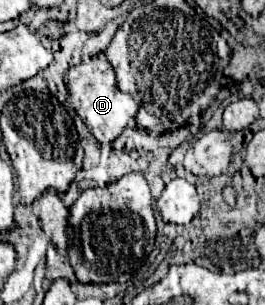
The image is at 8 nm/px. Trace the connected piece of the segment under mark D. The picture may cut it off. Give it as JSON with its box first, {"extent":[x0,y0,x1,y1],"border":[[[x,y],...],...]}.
{"extent":[65,53,139,145],"border":[[[103,53],[93,57],[93,59],[81,61],[77,67],[71,67],[67,71],[65,85],[69,89],[69,99],[71,99],[73,109],[83,119],[83,123],[89,129],[89,133],[101,145],[113,143],[123,133],[125,125],[129,123],[129,119],[135,117],[135,113],[139,109],[139,105],[135,103],[135,99],[131,95],[127,95],[127,93],[117,89],[113,67],[109,65],[109,61],[107,61],[107,57]]]}

